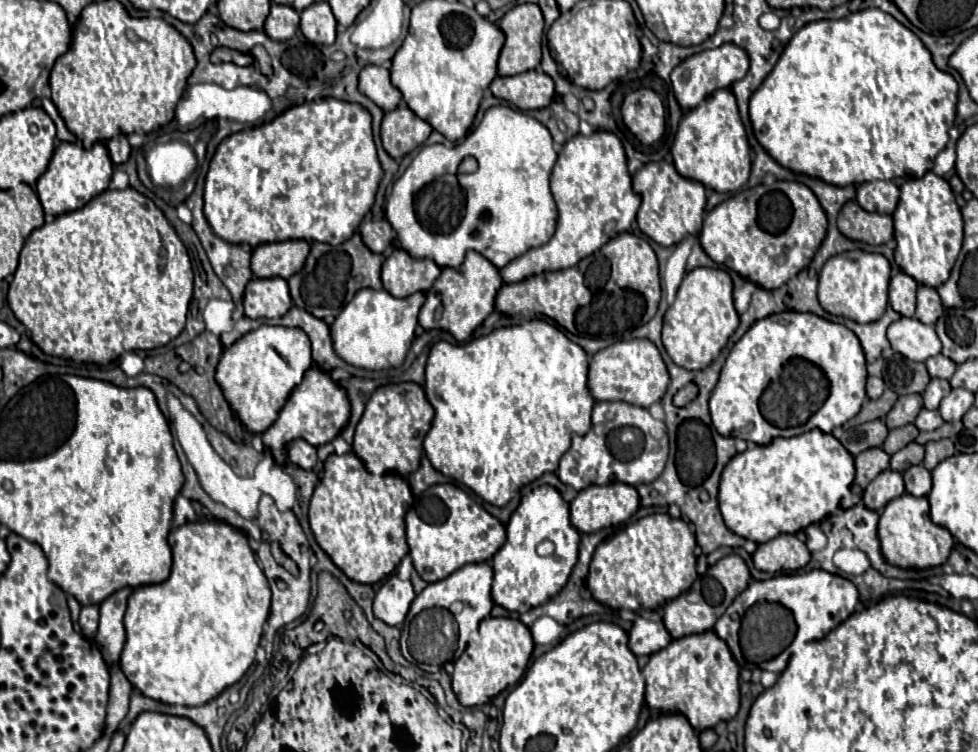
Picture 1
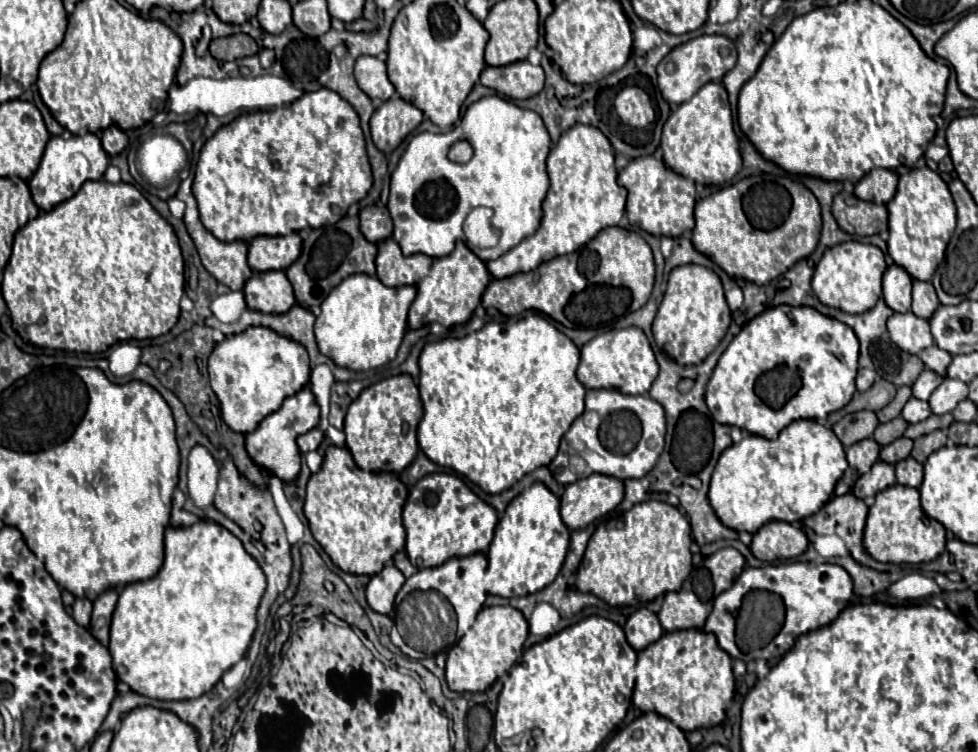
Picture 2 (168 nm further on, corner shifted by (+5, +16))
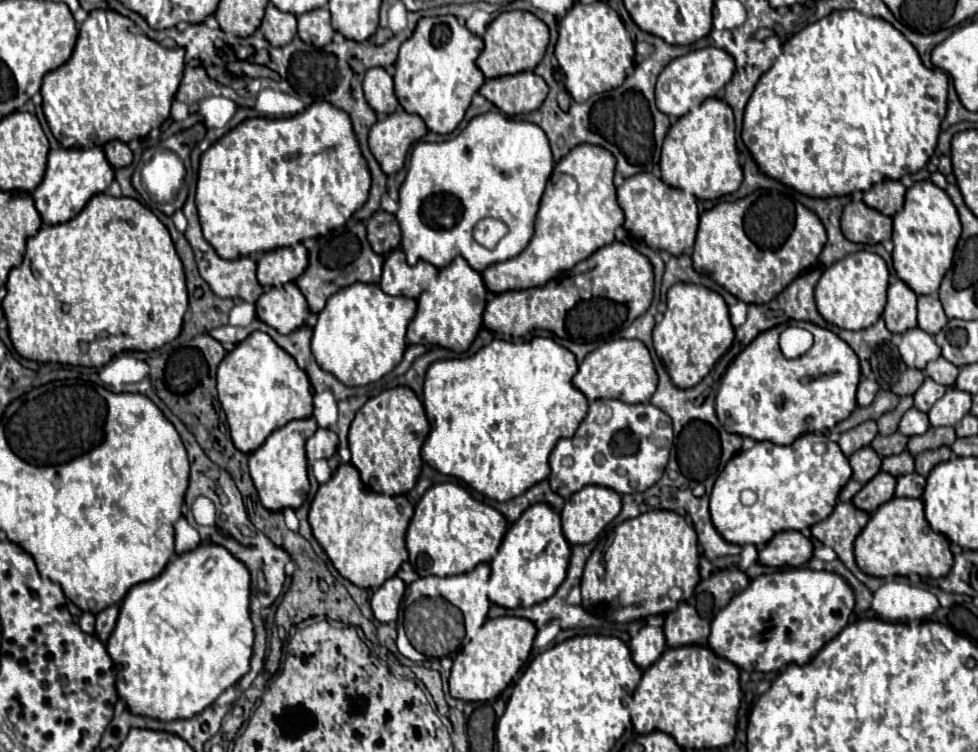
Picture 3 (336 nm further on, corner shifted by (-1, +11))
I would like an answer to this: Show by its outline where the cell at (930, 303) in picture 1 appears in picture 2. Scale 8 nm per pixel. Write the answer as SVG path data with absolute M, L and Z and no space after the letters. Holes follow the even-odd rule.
M915 280L913 282L913 314L919 318L929 320L933 316L933 312L939 306L939 298L935 294L935 288L931 282L923 282L923 280Z

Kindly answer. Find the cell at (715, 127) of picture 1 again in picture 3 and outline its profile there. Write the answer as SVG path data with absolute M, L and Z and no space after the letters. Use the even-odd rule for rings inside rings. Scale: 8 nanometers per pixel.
M707 99L679 117L665 135L661 149L661 179L669 187L693 193L697 199L719 199L735 193L743 181L735 149L733 111L723 99Z

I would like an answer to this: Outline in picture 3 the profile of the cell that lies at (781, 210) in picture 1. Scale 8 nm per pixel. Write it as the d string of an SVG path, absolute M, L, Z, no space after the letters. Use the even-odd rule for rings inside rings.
M755 191L753 195L733 203L719 203L701 215L691 259L697 273L709 275L739 301L745 301L747 305L763 305L777 297L803 269L817 261L825 241L825 227L813 211L789 197L771 197L769 191Z

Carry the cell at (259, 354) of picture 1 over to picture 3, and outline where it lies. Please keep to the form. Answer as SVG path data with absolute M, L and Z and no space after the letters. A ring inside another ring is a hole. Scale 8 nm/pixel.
M251 333L241 341L219 365L217 391L227 415L233 445L249 455L265 443L265 439L293 419L309 419L313 415L313 393L307 375L297 367L267 333Z

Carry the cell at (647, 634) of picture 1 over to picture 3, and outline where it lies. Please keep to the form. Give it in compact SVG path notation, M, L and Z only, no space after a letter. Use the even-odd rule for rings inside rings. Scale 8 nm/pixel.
M649 625L641 627L639 633L629 643L631 657L639 669L647 669L649 665L653 665L653 661L657 661L657 657L661 657L665 647L667 647L667 643L665 643L663 629L649 627Z

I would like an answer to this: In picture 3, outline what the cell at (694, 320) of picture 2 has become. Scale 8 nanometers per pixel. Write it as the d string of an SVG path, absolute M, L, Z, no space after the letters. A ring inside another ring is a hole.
M677 283L667 291L667 311L653 329L653 347L671 381L679 389L695 387L731 347L735 339L723 297L703 285Z

